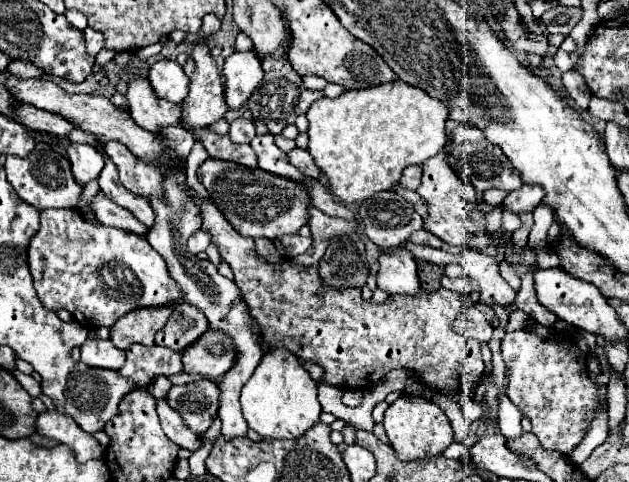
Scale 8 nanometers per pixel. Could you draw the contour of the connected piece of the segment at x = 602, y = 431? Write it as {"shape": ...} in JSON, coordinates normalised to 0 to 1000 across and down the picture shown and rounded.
{"shape":[[[957,851],[957,859],[951,859],[951,867],[944,867],[944,876],[938,880],[935,900],[928,905],[924,919],[903,946],[903,959],[922,967],[930,954],[938,948],[938,942],[951,925],[957,923],[968,902],[967,888],[967,855]]]}

